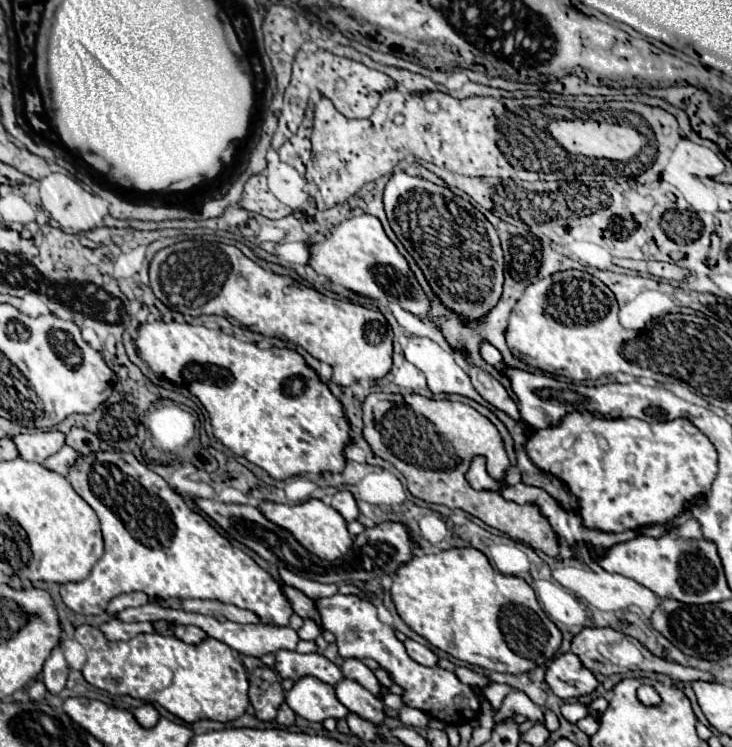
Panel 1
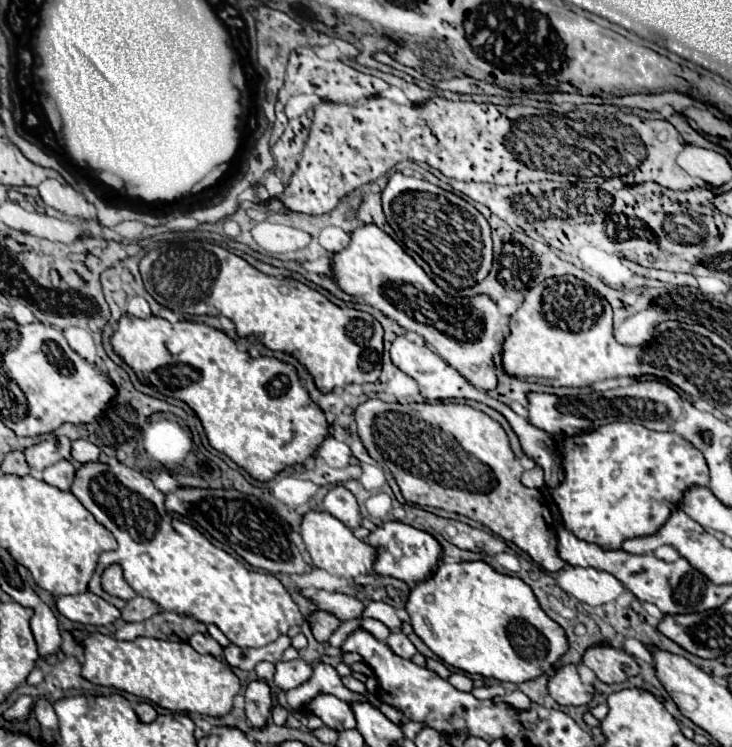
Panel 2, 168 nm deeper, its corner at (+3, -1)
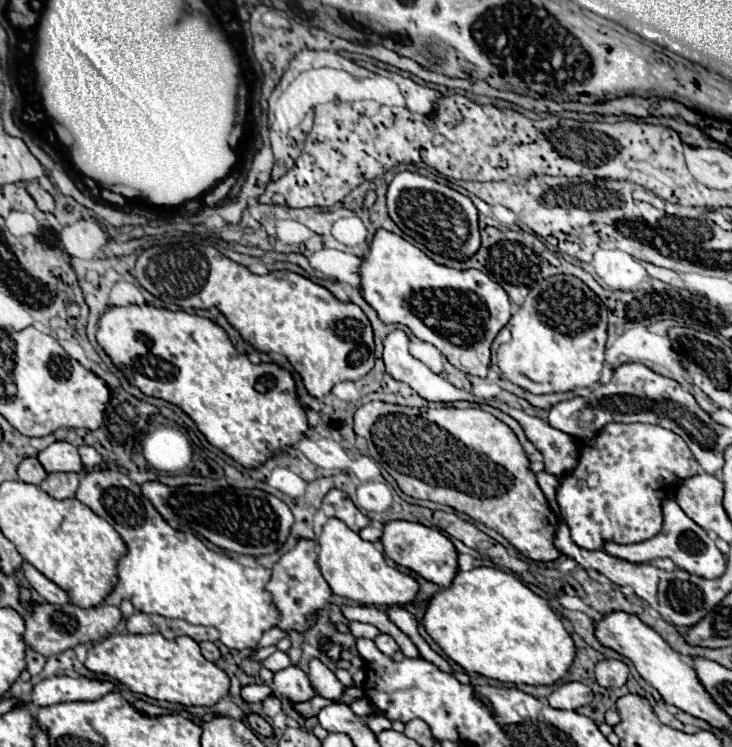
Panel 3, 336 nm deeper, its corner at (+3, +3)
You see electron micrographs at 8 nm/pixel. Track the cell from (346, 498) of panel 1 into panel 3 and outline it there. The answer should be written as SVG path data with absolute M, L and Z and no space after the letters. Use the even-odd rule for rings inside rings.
M329 490L327 496L323 498L323 512L329 518L339 518L345 522L353 532L359 532L369 524L369 518L357 510L357 506L349 500L349 496L343 490Z

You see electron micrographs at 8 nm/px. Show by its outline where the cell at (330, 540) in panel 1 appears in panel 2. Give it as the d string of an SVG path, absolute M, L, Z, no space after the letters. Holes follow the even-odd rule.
M311 510L303 516L301 520L301 536L303 536L303 544L305 550L309 552L313 566L327 570L333 576L339 578L359 578L371 572L373 560L375 560L375 550L353 536L353 532L349 528L345 528L345 524L341 524L335 516L331 516L329 512L321 512L321 510Z

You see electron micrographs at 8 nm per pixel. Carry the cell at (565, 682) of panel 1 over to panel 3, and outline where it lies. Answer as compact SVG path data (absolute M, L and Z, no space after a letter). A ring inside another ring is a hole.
M567 682L549 696L551 708L557 710L577 710L581 706L591 704L591 700L593 700L591 688L581 682Z

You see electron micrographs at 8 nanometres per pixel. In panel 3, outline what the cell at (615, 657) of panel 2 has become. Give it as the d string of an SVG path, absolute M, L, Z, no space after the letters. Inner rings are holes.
M601 660L595 666L595 676L603 688L621 688L629 678L629 668L621 660Z

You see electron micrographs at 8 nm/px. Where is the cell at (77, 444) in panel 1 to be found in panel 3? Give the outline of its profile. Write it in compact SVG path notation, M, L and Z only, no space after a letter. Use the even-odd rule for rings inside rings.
M79 446L79 454L81 454L81 460L87 468L101 464L101 454L91 446Z

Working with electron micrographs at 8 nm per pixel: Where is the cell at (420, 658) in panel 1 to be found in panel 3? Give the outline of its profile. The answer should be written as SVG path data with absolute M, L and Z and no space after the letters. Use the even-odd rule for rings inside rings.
M379 634L377 638L375 638L375 646L383 652L383 654L387 654L387 656L393 656L399 648L397 648L397 642L391 638L391 636L385 636L385 634Z

